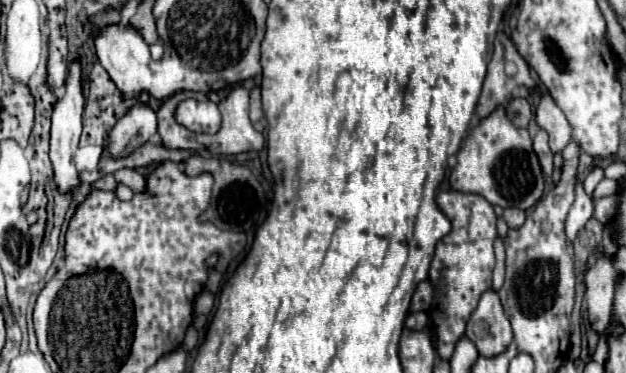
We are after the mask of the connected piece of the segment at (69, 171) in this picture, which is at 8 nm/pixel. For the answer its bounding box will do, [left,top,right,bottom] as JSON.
[51,56,85,192]

